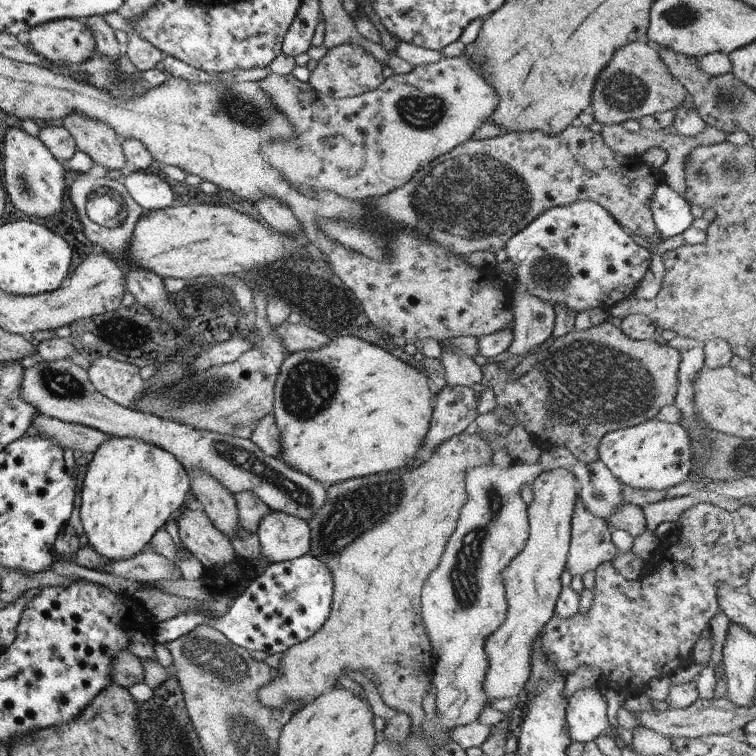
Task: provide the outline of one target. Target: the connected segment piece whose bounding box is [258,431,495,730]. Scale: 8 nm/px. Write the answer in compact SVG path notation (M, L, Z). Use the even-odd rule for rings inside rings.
M478 431L473 434L460 432L460 434L444 440L436 450L425 455L426 460L421 466L409 472L404 473L403 470L397 469L396 472L382 472L377 475L372 474L369 477L352 478L330 485L328 490L326 490L326 502L316 512L314 518L310 518L309 527L311 530L310 556L314 556L320 562L324 562L330 568L330 572L332 572L333 599L331 613L328 620L324 622L324 626L314 636L311 636L308 640L300 644L296 644L296 646L292 646L292 648L288 648L286 652L281 654L282 662L280 662L280 668L277 668L278 676L272 682L268 682L266 686L262 686L258 690L258 700L264 706L268 706L268 708L284 708L288 702L300 702L300 704L306 705L308 702L316 700L320 694L324 694L324 692L328 692L328 690L334 688L336 682L338 682L338 678L346 676L348 672L362 672L376 686L376 690L378 690L378 694L380 694L380 698L382 698L384 704L387 704L390 708L394 708L400 714L404 713L410 718L410 728L420 730L422 721L425 719L426 702L424 698L434 688L434 683L430 679L432 677L431 671L434 653L433 646L430 644L430 639L428 638L428 634L426 634L426 628L424 628L424 623L422 622L422 589L430 573L436 570L436 567L440 564L447 542L450 540L450 536L454 534L454 530L456 530L460 511L464 508L466 502L468 502L466 472L470 468L490 464L494 453L494 446L482 434L479 434Z

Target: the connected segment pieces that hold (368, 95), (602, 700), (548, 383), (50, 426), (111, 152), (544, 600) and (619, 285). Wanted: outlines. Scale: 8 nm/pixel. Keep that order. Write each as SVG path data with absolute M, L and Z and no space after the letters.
M461 54L454 58L441 58L434 63L415 66L414 70L408 72L408 74L394 73L392 76L386 78L378 88L355 97L337 99L326 96L316 89L312 89L308 82L303 83L296 79L292 73L288 74L288 76L280 76L280 74L269 71L266 78L258 80L258 86L260 86L260 90L264 90L264 92L268 94L270 102L278 108L278 112L282 112L282 114L288 118L288 122L290 122L290 126L292 126L292 130L294 130L294 136L292 136L293 141L264 142L264 146L260 148L260 152L265 157L265 160L268 161L268 164L276 168L276 170L294 186L294 190L300 192L300 194L314 196L316 190L328 190L328 192L334 192L336 196L348 198L348 200L352 200L352 202L358 202L358 200L372 200L406 184L409 180L412 180L412 177L420 168L424 168L424 166L430 164L432 160L436 160L439 156L450 152L464 141L470 140L472 136L474 136L474 132L476 132L484 122L488 121L488 118L492 116L492 112L494 112L496 106L498 106L498 94L496 94L494 88L486 82L486 78L472 66L472 60L470 60L466 54Z
M598 687L583 688L577 690L572 696L567 698L568 708L566 708L566 724L568 724L568 734L574 742L586 744L595 741L597 736L610 729L606 716L606 698L599 691Z
M610 320L592 325L587 330L573 329L555 339L552 346L542 350L541 358L532 370L517 378L500 363L486 364L482 368L482 382L496 396L497 406L508 408L516 420L524 424L524 430L541 450L553 446L566 446L584 464L599 460L599 444L609 432L628 428L656 418L664 406L674 404L678 394L680 352L668 343L652 339L637 341L612 325Z
M37 414L37 418L32 420L31 431L34 436L46 436L52 438L56 446L62 450L72 449L82 452L96 452L99 446L108 442L111 436L100 432L92 427L76 423L66 423L57 418Z
M80 112L62 118L62 125L72 134L78 150L88 153L92 162L107 171L122 170L125 159L118 134L100 120L90 120Z
M565 468L540 473L532 486L533 501L527 506L529 537L524 550L500 574L506 588L508 612L504 624L486 638L484 650L488 656L488 672L484 678L486 706L498 698L515 700L530 678L534 640L543 634L546 623L555 612L555 604L562 592L560 576L565 570L573 510L580 487L577 478Z
M580 200L580 202L568 204L568 206L555 206L554 208L550 208L550 210L544 210L534 222L530 222L524 230L521 230L506 242L505 250L508 259L514 264L513 277L518 281L520 286L524 286L524 288L528 290L528 294L540 298L540 300L546 302L546 304L552 304L553 307L564 303L566 307L569 310L571 309L575 314L594 308L612 310L617 305L621 306L621 303L624 300L630 300L631 295L638 288L638 285L645 277L646 272L648 272L650 261L652 260L651 252L644 246L637 244L629 231L623 229L622 226L620 226L620 223L612 218L612 215L608 212L607 208L600 206L600 204L596 204L596 202L592 202L591 200Z

